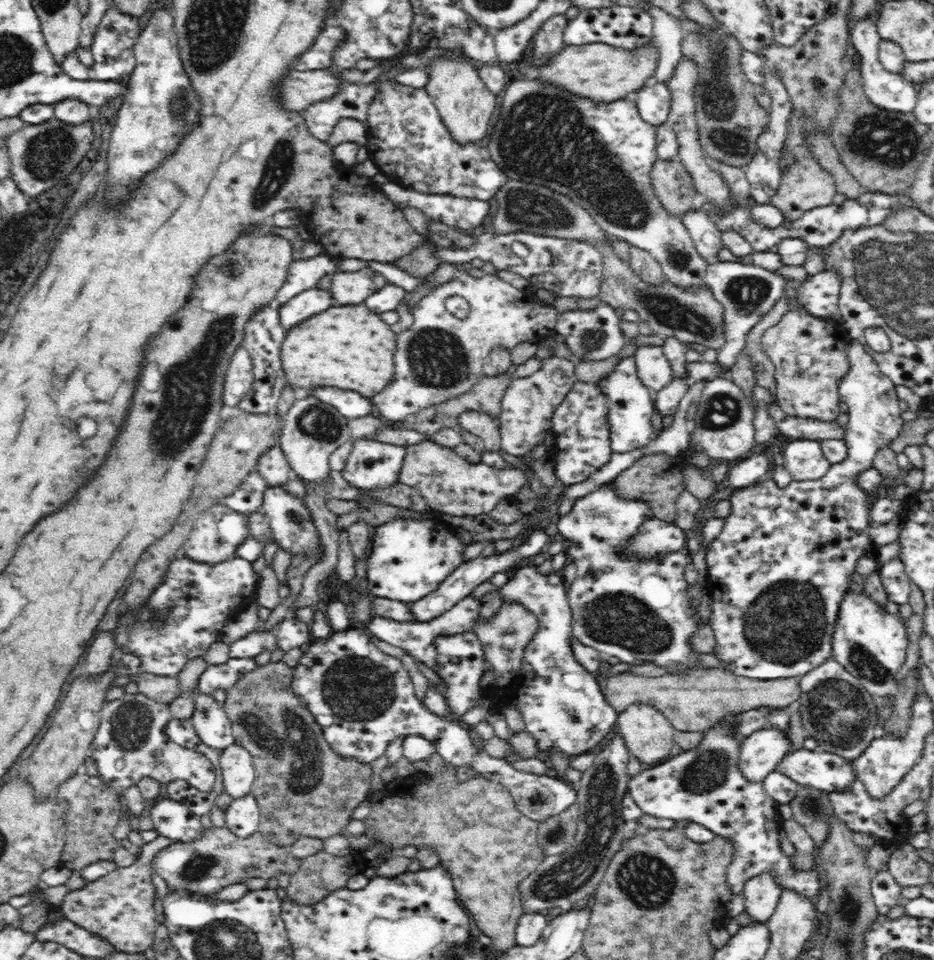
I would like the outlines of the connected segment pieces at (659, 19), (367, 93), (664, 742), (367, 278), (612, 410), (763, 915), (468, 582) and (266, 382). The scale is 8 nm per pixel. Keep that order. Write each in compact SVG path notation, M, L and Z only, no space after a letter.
M652 7L647 11L653 19L653 42L660 56L653 83L667 85L672 80L681 52L684 33L681 24L674 15L667 14L660 7Z
M377 82L366 85L342 84L334 96L312 102L300 114L309 132L320 141L326 141L340 118L356 118L366 124L367 112L377 90L380 90Z
M644 702L632 703L626 710L620 711L616 724L621 738L625 742L629 754L636 757L644 766L666 759L677 750L675 736L677 730L659 710Z
M367 266L355 272L338 271L333 274L330 283L330 294L335 300L335 307L339 307L365 303L368 296L386 286L387 280Z
M633 356L622 357L614 370L598 380L599 388L607 398L608 429L610 429L611 449L616 453L628 453L630 450L644 448L656 437L652 433L652 415L655 411L654 391L649 389L637 373Z
M762 873L744 881L744 912L750 923L767 924L777 907L781 890L770 873Z
M544 529L535 530L531 536L522 544L520 547L515 549L510 549L504 554L500 554L500 556L495 556L494 554L488 556L488 558L474 558L474 560L468 560L460 568L456 568L454 570L454 574L443 580L438 588L417 600L416 602L411 603L411 611L414 613L414 616L417 620L421 620L422 622L428 622L433 618L436 618L439 614L444 614L444 611L452 608L457 602L460 602L467 594L476 588L482 582L488 581L494 574L508 573L515 568L518 568L518 563L522 560L522 558L535 557L539 553L542 553L542 548L546 547L546 544L553 542L557 535L551 537L547 534Z
M275 304L258 309L247 322L242 347L250 353L254 382L252 388L250 388L236 406L240 411L260 414L275 412L277 410L277 402L280 394L284 390L284 385L288 383L285 378L284 369L281 366L280 356L285 333L284 327L280 325Z

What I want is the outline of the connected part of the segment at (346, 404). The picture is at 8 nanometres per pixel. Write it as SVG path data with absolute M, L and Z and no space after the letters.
M320 386L320 388L311 388L309 396L320 399L320 402L330 404L346 418L360 418L360 416L366 416L372 412L371 399L360 395L358 392L352 392L352 390Z

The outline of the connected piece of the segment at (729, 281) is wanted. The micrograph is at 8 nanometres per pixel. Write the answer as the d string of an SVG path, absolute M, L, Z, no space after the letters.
M718 261L707 266L703 282L717 302L724 306L724 337L726 342L717 350L717 363L723 366L734 366L737 356L744 350L746 335L755 324L760 322L778 300L794 294L798 290L798 282L784 278L777 272L772 272L754 263Z

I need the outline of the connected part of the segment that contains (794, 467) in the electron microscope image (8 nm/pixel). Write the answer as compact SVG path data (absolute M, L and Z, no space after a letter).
M792 440L783 451L783 466L794 481L821 479L831 462L822 454L817 440Z

